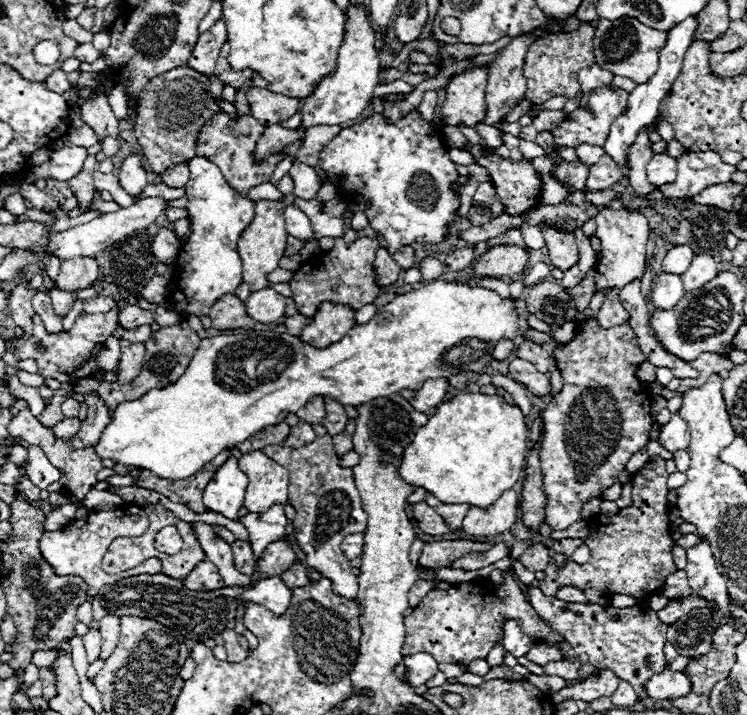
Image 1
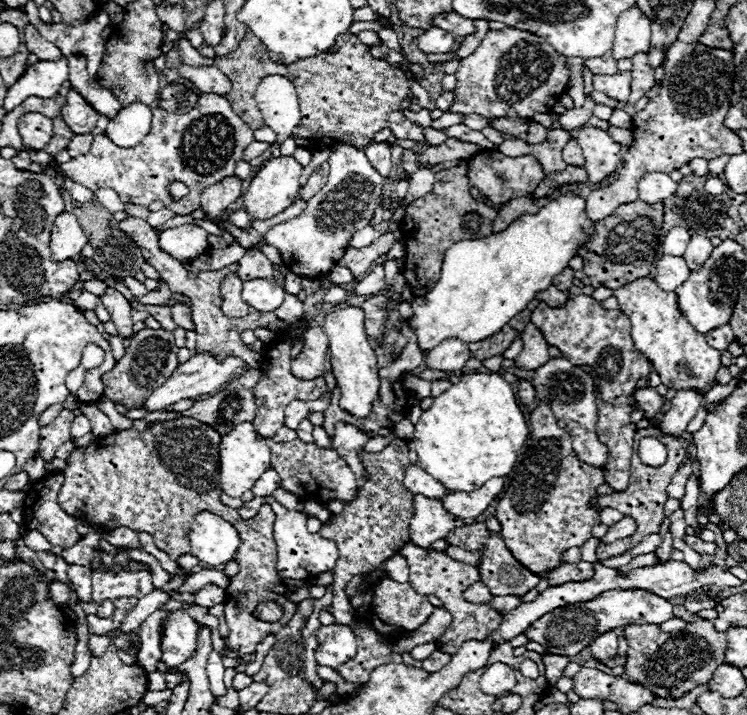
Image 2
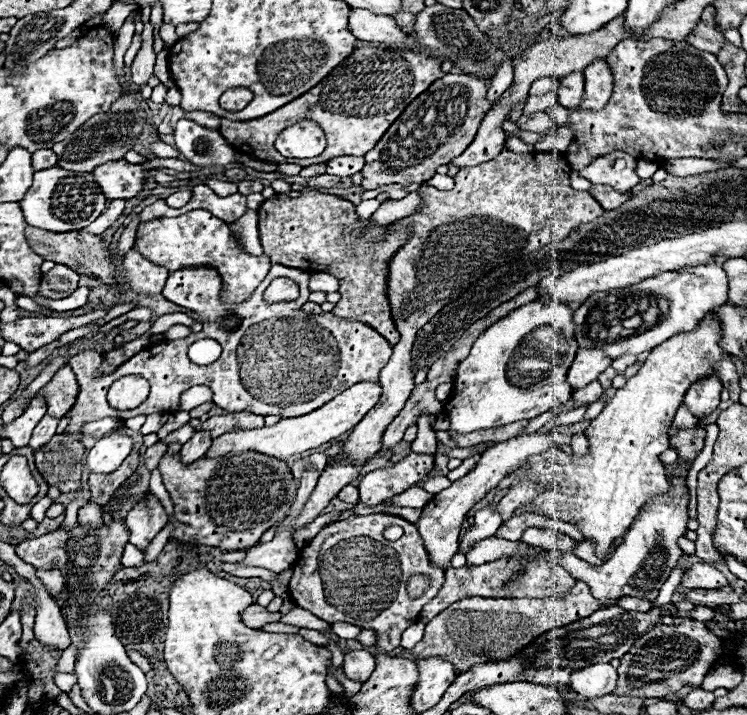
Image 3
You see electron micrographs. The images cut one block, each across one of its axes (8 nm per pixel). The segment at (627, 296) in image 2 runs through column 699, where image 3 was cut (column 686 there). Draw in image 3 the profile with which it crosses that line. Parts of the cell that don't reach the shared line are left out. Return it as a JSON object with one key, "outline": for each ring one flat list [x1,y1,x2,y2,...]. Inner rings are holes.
{"outline":[[714,308,708,312,706,318,700,320,700,324,694,330,674,334,672,338,650,350,650,356,646,358,638,374,628,378,628,382,620,390,616,390,616,396,604,406,602,414,598,414,586,428,590,440,590,452,586,456,580,458,580,456,568,456,562,450,546,450,544,454,528,458,526,464,530,464,530,470,524,476,532,474,532,478,548,486,548,492,542,494,536,502,532,502,532,506,546,510,550,518,576,524,586,538,596,542,596,554,604,556,610,544,630,528,632,520,640,512,640,506,644,506,648,498,660,496,668,490,668,484,664,484,666,466,658,460,658,454,668,450,668,426,672,424,674,414,682,404,688,386,692,386,700,378,708,378,716,374,724,356,728,354,722,346,718,346,720,338,722,338,722,328]]}

